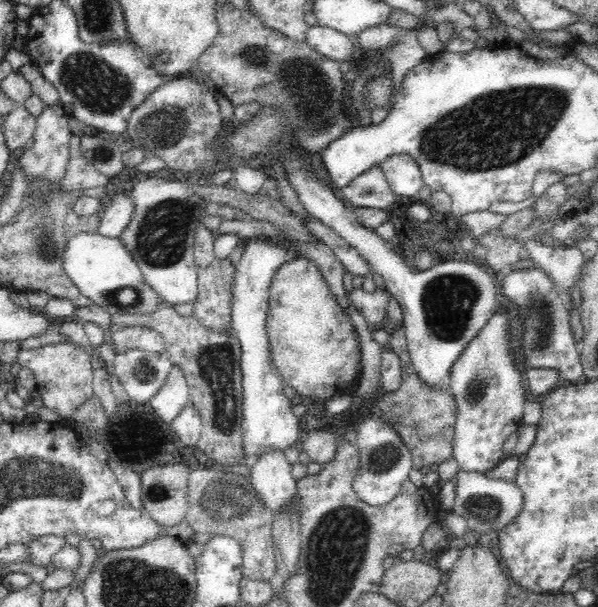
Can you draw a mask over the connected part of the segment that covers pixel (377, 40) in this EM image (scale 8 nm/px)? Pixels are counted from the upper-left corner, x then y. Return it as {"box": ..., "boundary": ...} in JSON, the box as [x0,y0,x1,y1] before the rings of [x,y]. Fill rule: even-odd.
{"box":[357,23,427,92],"boundary":[[[387,23],[365,29],[357,36],[357,41],[365,49],[381,50],[388,55],[393,90],[397,92],[407,71],[427,59],[427,54],[418,44],[417,38],[417,30],[393,27]]]}

